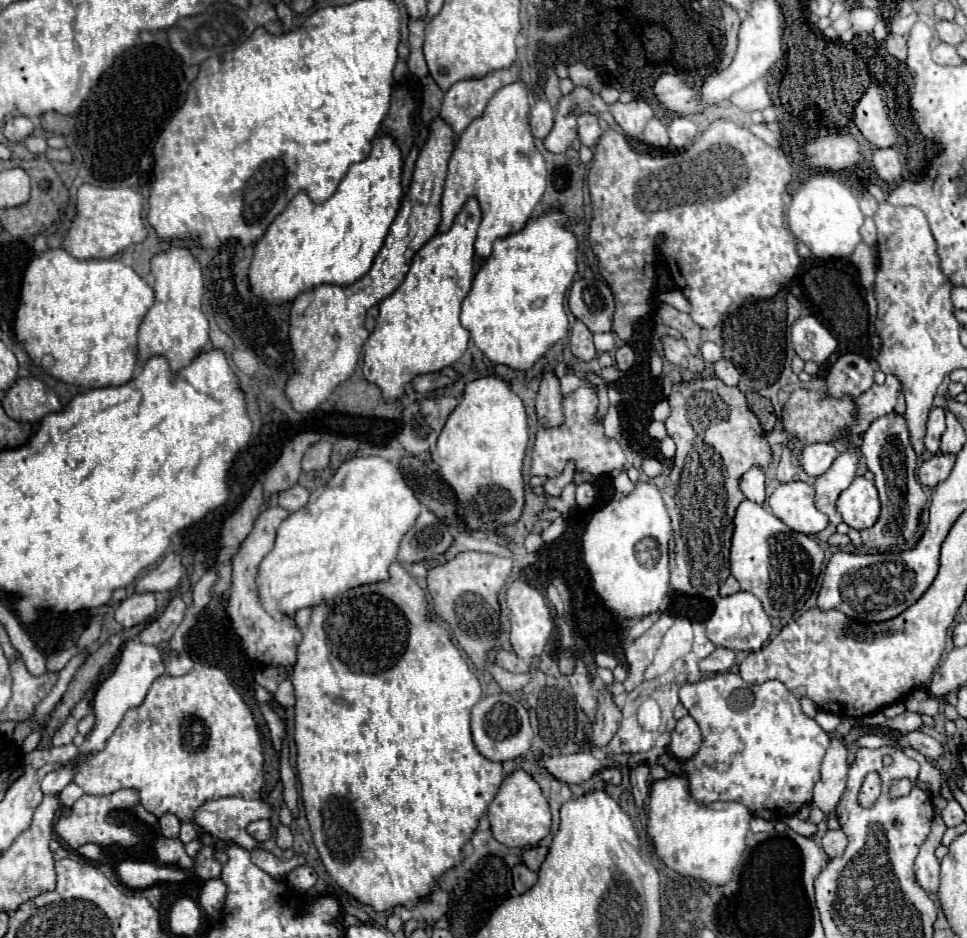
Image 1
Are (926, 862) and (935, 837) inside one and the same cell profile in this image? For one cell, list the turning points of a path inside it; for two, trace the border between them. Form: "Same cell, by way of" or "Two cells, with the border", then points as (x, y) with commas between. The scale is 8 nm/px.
Same cell, by way of (924, 849)

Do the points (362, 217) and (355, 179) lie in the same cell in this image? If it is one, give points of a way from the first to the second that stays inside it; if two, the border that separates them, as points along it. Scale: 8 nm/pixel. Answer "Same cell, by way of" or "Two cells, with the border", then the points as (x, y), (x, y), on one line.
Same cell, by way of (358, 216)

